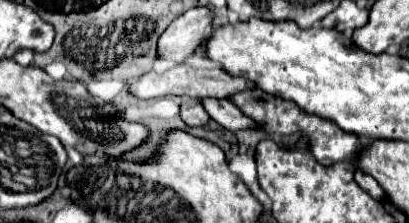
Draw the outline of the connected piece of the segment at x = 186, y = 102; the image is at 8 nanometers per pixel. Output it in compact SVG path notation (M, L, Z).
M183 97L181 119L191 127L199 127L199 125L209 123L209 115L207 115L203 103L199 99L189 99L189 97Z

